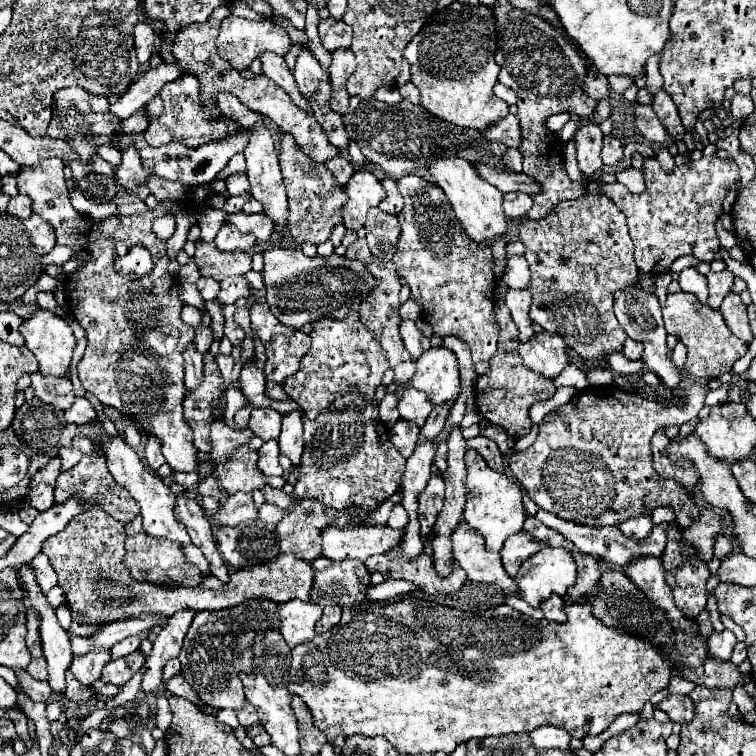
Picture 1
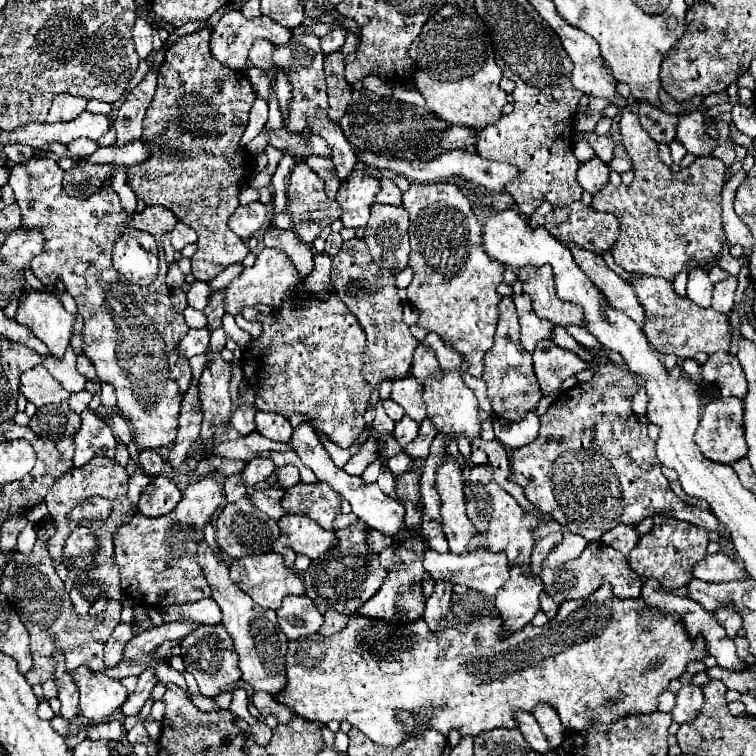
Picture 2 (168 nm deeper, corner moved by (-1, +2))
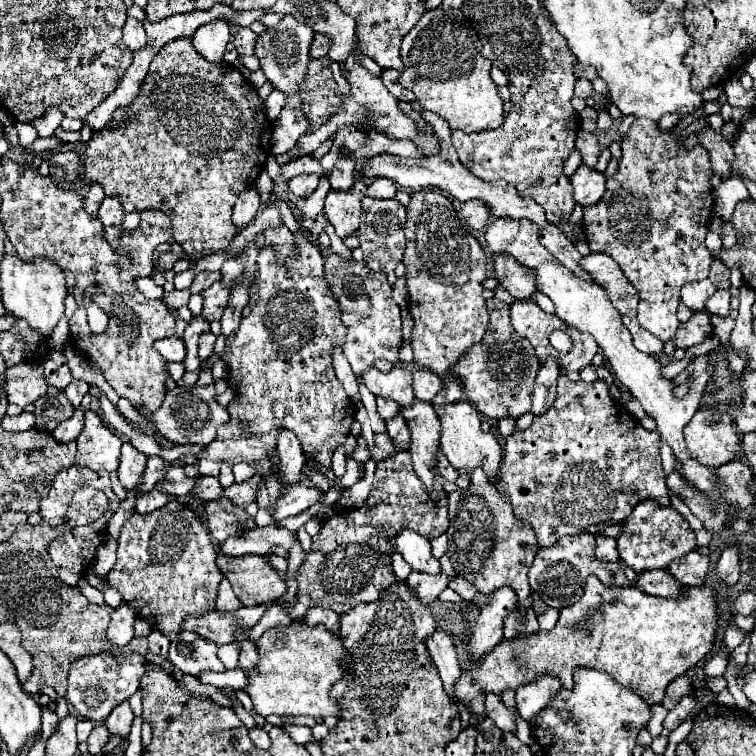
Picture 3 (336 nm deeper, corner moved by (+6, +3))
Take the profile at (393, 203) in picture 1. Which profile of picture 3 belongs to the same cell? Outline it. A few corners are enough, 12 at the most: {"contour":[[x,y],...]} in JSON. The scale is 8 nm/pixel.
{"contour":[[388,178],[368,184],[366,196],[392,198],[396,184]]}

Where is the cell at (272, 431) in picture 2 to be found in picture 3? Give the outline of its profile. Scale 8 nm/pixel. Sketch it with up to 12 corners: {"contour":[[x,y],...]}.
{"contour":[[280,430],[276,450],[284,484],[296,484],[304,468],[300,440]]}

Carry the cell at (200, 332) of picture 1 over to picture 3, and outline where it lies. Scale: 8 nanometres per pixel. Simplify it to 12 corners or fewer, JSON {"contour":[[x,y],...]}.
{"contour":[[180,336],[156,340],[168,362],[182,362],[186,346]]}

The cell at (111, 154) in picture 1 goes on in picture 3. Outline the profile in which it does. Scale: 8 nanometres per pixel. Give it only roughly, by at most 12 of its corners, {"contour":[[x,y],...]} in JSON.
{"contour":[[56,136],[38,138],[26,150],[40,154],[64,146]]}

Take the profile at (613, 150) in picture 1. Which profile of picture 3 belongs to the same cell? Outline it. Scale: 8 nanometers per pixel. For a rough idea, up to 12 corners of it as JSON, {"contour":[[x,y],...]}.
{"contour":[[578,132],[582,162],[594,168],[600,156],[596,136]]}

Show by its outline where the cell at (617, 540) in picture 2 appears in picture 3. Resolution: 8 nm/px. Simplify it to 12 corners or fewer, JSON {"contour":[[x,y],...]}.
{"contour":[[596,536],[596,554],[602,560],[618,562],[616,538]]}

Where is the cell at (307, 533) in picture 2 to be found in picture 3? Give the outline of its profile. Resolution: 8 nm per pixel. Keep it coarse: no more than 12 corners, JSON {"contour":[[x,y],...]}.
{"contour":[[278,524],[226,540],[226,556],[266,556],[274,546],[290,550],[296,532]]}

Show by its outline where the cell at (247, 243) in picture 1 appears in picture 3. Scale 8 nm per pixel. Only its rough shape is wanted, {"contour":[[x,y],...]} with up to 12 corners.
{"contour":[[256,188],[244,190],[232,208],[236,228],[248,226],[260,208]]}

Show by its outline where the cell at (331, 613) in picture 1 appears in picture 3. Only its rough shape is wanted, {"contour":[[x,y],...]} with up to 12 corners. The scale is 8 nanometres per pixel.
{"contour":[[314,606],[306,614],[306,624],[324,624],[338,634],[340,616],[330,608]]}

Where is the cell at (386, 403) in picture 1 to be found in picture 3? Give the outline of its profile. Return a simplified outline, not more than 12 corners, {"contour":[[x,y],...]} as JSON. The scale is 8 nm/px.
{"contour":[[378,398],[378,414],[390,420],[400,412],[396,402]]}

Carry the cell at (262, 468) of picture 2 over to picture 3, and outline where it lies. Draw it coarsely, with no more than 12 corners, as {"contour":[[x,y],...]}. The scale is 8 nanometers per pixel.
{"contour":[[254,474],[244,482],[234,482],[224,496],[246,508],[254,500],[263,481]]}

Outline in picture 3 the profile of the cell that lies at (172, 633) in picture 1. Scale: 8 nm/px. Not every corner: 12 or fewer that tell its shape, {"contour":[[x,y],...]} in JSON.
{"contour":[[118,704],[106,720],[110,734],[126,738],[132,726],[132,708]]}

